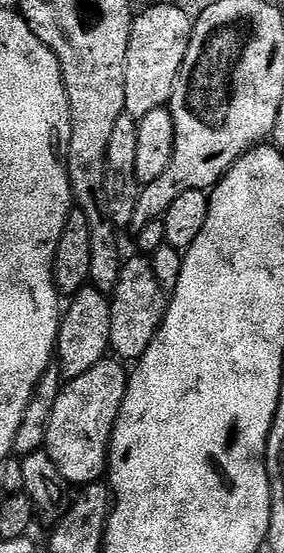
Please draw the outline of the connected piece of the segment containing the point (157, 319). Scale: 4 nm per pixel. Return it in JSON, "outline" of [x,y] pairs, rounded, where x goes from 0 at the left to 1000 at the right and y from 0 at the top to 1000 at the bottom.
{"outline":[[[514,463],[482,465],[447,465],[433,472],[423,506],[387,539],[387,631],[419,649],[458,658],[482,656],[507,644],[507,637],[521,637],[521,622],[535,622],[549,600],[570,591],[592,552],[588,526],[570,523],[563,506],[549,503],[539,472]]]}

